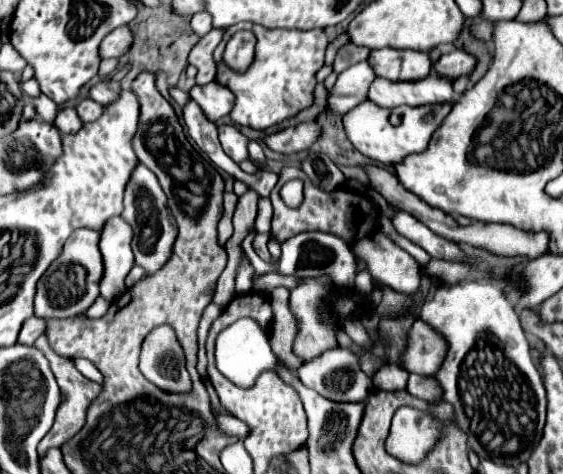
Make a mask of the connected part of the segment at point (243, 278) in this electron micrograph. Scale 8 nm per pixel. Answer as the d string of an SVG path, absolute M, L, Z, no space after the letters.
M245 256L245 262L241 264L243 268L239 270L237 274L237 282L235 282L235 288L237 288L237 294L249 294L253 288L251 288L251 272L253 272L253 266L249 264L247 256Z

